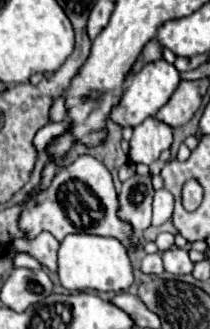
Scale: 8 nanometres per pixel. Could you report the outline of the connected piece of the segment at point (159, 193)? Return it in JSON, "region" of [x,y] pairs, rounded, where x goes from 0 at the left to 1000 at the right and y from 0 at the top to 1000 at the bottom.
{"region":[[[743,578],[733,620],[724,620],[724,687],[762,687],[790,669],[810,669],[829,632],[829,596],[810,596],[800,578]]]}

